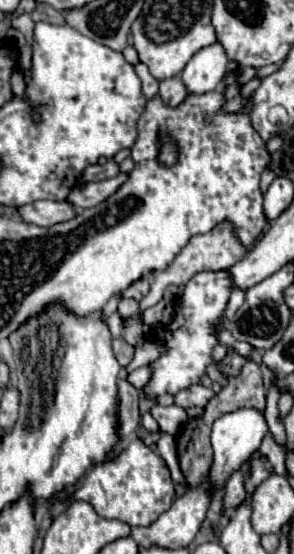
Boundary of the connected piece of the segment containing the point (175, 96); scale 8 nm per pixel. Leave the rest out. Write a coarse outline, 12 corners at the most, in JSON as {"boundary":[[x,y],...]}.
{"boundary":[[179,77],[159,83],[159,99],[179,107],[187,97]]}

